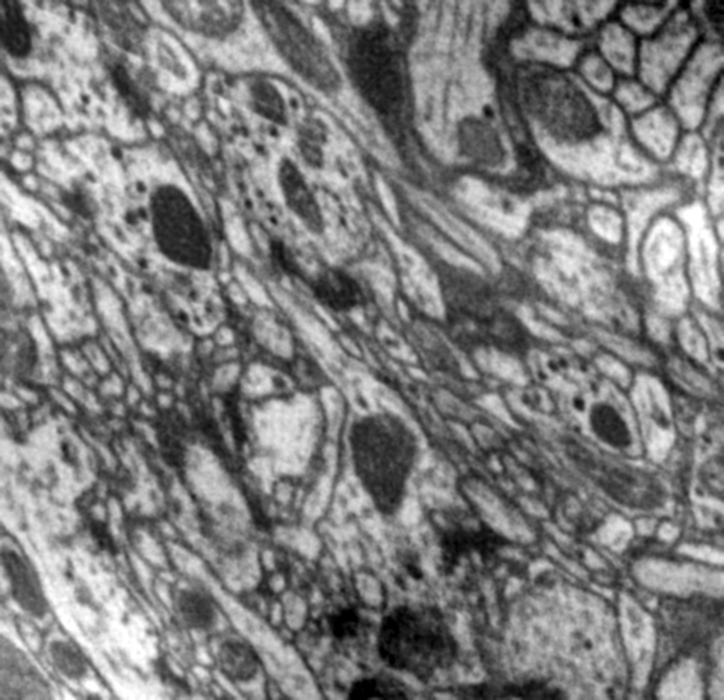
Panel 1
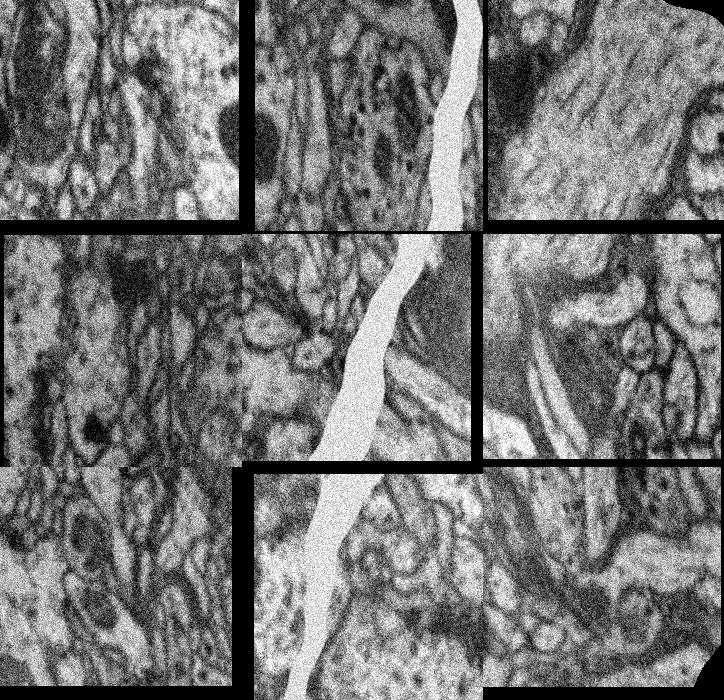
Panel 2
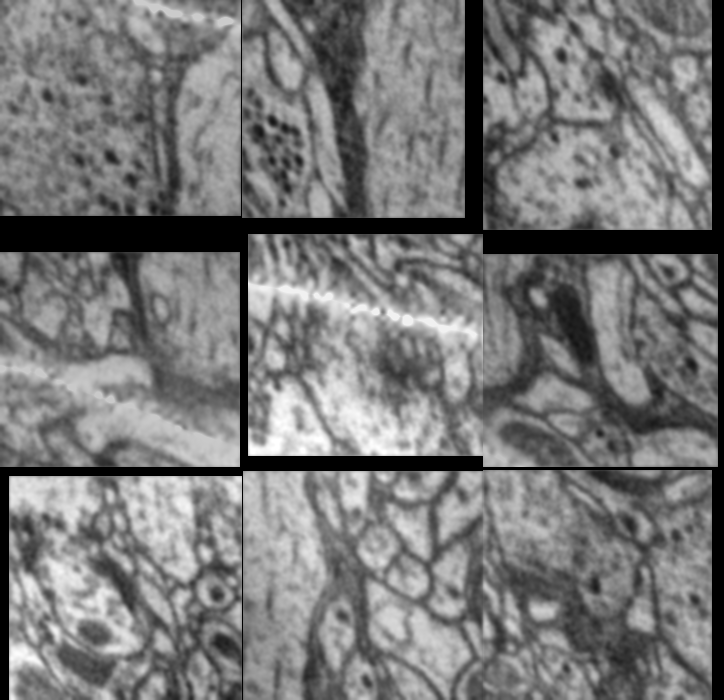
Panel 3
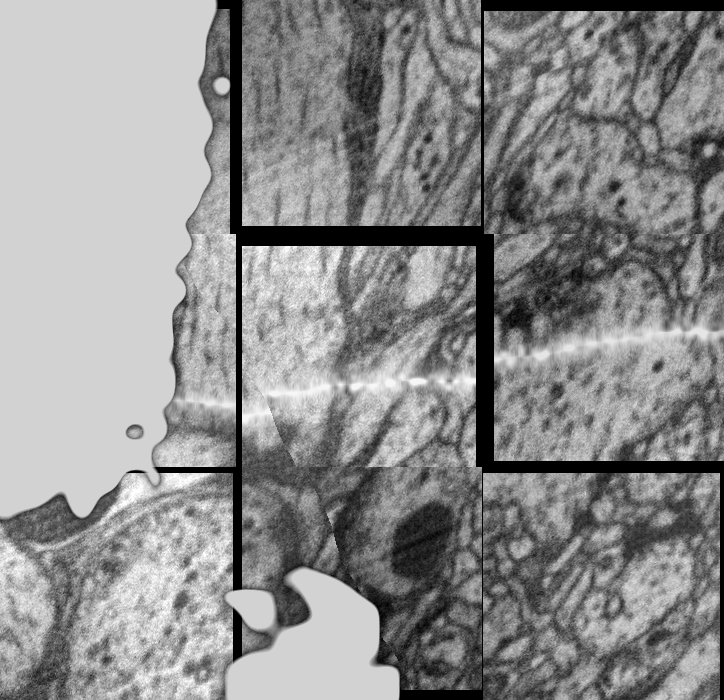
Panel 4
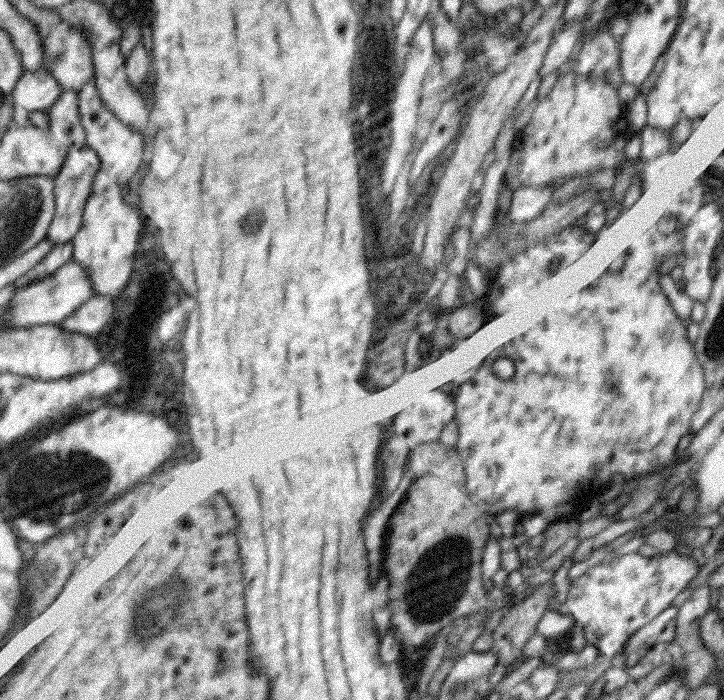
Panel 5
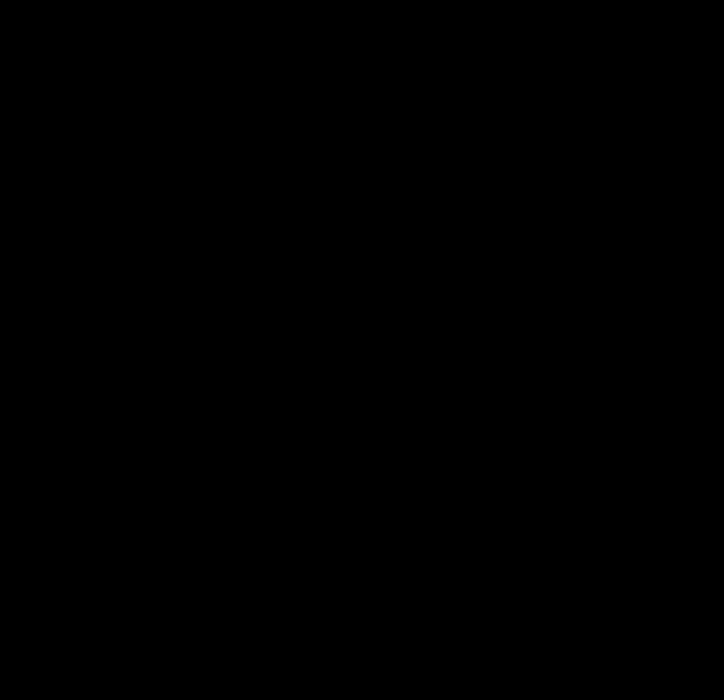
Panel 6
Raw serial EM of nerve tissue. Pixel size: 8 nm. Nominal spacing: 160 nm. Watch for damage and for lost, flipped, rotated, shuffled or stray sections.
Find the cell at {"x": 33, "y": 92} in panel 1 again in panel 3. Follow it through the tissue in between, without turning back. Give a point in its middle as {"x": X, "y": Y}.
{"x": 529, "y": 86}

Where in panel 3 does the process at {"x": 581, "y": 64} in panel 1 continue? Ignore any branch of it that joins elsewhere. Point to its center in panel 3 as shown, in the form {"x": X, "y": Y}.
{"x": 377, "y": 548}

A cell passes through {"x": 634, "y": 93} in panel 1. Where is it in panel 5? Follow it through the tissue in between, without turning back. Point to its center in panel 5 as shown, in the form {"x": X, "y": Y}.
{"x": 37, "y": 92}

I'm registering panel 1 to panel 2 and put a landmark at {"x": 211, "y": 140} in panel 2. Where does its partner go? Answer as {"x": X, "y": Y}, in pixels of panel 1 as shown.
{"x": 149, "y": 244}

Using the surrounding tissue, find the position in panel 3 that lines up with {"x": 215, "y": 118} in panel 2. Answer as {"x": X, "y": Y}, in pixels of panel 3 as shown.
{"x": 621, "y": 220}

